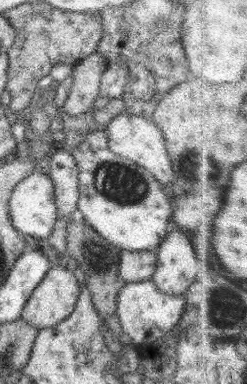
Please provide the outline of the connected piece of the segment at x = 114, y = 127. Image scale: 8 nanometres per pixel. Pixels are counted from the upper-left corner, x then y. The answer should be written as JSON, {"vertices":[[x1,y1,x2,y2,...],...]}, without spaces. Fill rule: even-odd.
{"vertices":[[125,110,122,114,118,114,116,118,105,128,106,135,108,137,108,148,114,152,114,154,120,155,122,158,127,158,132,162,142,166,146,170,149,170,156,179,160,180,164,189,171,193,171,189,168,190,168,186,172,186,174,172,172,172,172,164,170,164,169,154,167,153,167,148,165,145,165,138,162,131,157,128,156,124,153,124,151,120,146,120,142,116,134,116,132,114,126,114]]}

